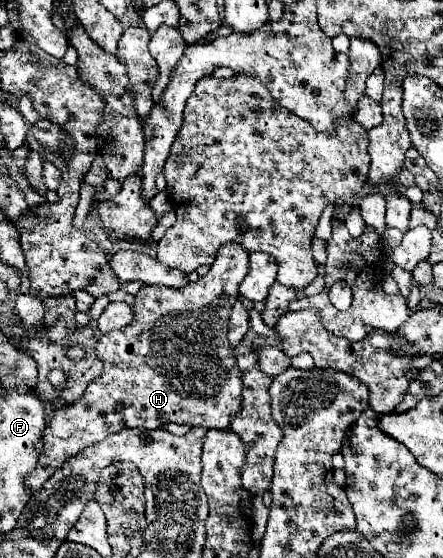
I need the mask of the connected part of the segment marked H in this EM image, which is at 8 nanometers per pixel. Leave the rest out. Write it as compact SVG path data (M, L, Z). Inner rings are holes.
M225 244L217 254L217 260L209 268L207 276L183 286L181 290L169 286L143 286L137 292L133 304L135 320L121 330L101 334L97 340L97 356L105 370L87 386L81 400L71 406L57 408L49 426L43 432L43 454L37 468L29 474L27 486L35 492L67 458L75 456L85 446L105 440L109 434L125 428L159 428L165 422L191 424L205 428L229 428L233 414L241 410L241 370L237 370L237 358L227 344L227 322L233 302L239 298L239 284L249 270L249 254L239 244Z

